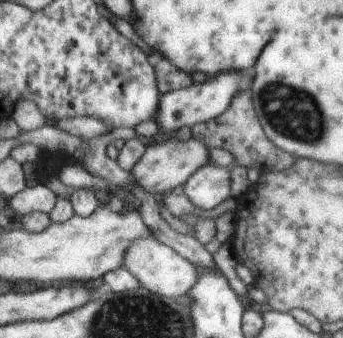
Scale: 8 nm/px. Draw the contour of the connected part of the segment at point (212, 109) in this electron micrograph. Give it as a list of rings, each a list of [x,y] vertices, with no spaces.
[[[223,71],[217,77],[206,79],[203,83],[191,84],[191,87],[187,89],[163,93],[159,99],[159,111],[157,111],[155,123],[164,137],[166,134],[174,136],[180,128],[185,126],[192,129],[198,123],[205,123],[209,119],[219,117],[229,107],[235,93],[248,91],[251,85],[252,80],[239,71]]]

